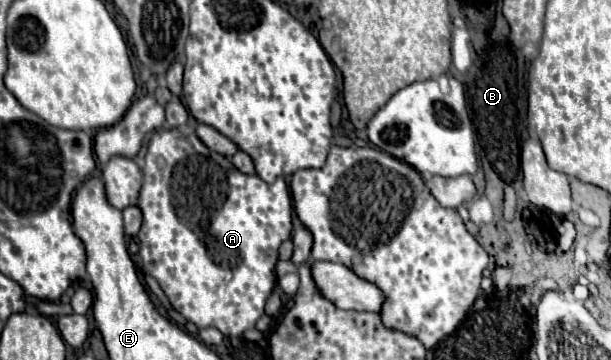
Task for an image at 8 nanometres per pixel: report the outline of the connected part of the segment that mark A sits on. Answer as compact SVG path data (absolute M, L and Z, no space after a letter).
M163 129L153 133L153 137L149 139L147 145L147 153L145 153L145 165L143 165L143 185L139 191L139 209L143 213L143 223L141 223L141 231L137 233L137 241L139 241L139 257L143 263L143 269L159 283L159 287L163 289L163 293L167 295L171 307L175 311L179 311L187 321L195 323L197 327L217 327L223 335L241 335L247 329L255 327L255 321L265 313L265 301L273 291L275 285L275 265L277 265L277 249L279 245L291 237L291 197L289 197L289 189L283 177L279 177L275 183L265 183L263 179L259 179L257 175L243 175L241 171L237 171L233 167L233 163L229 161L229 157L219 155L215 151L211 151L209 147L205 147L201 143L201 139L191 133L191 135L183 135L177 129Z

